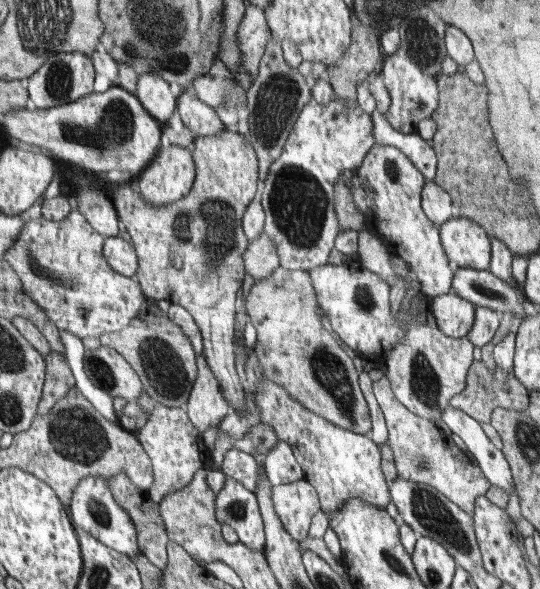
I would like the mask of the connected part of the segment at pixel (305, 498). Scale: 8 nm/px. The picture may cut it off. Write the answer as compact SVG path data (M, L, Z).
M305 478L289 484L272 485L272 499L285 530L299 541L305 539L313 516L320 510L320 497L316 487Z

